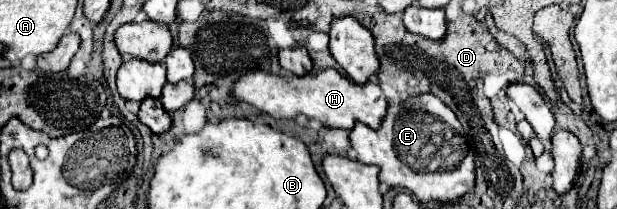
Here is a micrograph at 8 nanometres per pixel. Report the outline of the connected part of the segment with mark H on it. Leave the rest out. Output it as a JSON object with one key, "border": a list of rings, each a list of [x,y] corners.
{"border":[[[324,69],[318,73],[312,71],[304,77],[276,77],[266,71],[250,71],[234,83],[232,95],[276,119],[294,119],[298,113],[304,113],[310,119],[322,121],[326,127],[340,129],[352,129],[356,123],[378,129],[388,109],[386,97],[376,83],[368,81],[366,85],[356,85],[354,81],[342,77],[336,69]]]}

